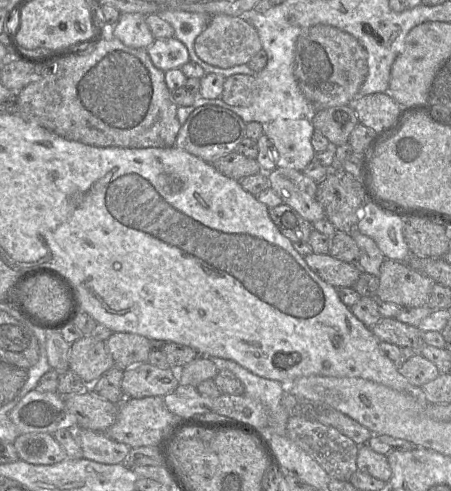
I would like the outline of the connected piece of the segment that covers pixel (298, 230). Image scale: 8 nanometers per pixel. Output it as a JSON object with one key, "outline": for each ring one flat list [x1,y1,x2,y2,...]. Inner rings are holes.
{"outline":[[284,203,269,208,269,216,281,234,291,242,307,242,313,230,312,223]]}

